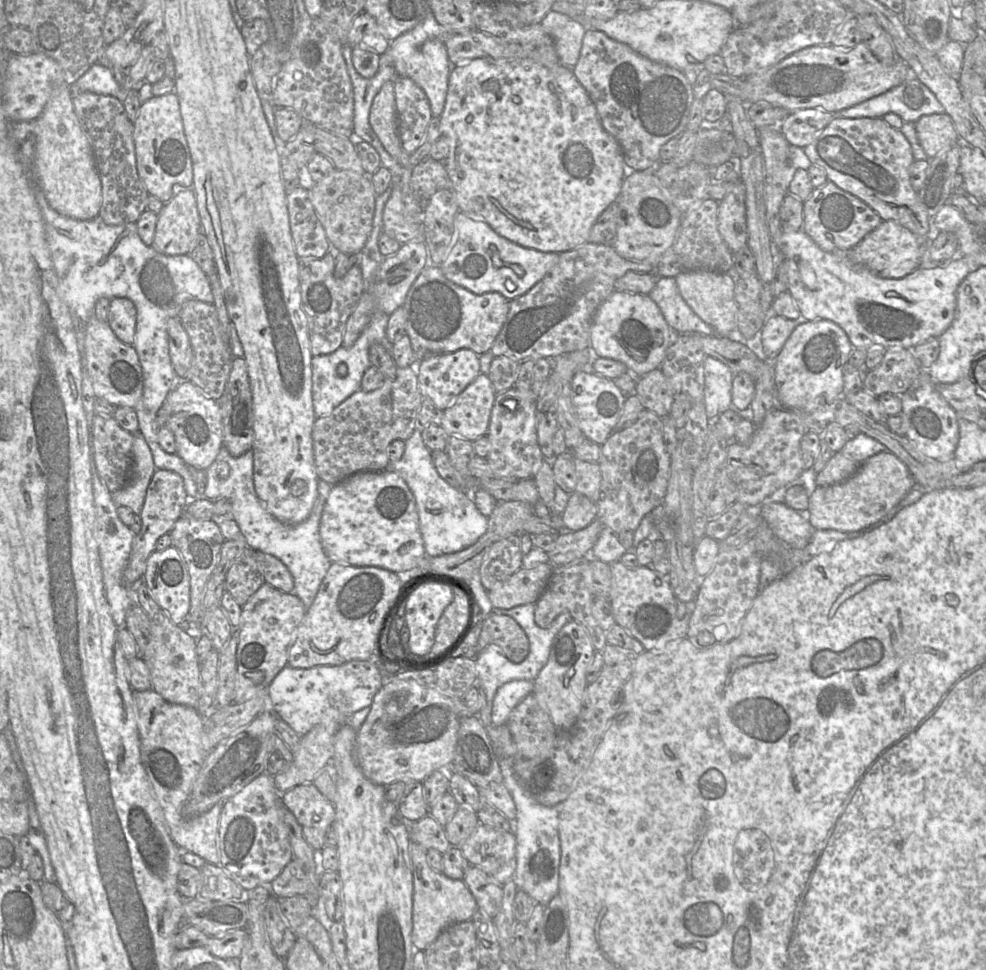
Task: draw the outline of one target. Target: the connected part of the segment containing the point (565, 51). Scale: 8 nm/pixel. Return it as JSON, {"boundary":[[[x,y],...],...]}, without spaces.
{"boundary":[[[554,10],[545,15],[541,26],[552,38],[561,64],[572,69],[579,60],[587,26]]]}

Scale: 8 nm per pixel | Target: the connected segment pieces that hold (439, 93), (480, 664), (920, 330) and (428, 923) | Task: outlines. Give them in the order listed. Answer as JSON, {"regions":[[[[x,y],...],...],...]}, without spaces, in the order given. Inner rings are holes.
{"regions":[[[[430,39],[410,56],[396,58],[394,68],[398,77],[407,77],[426,94],[433,118],[439,118],[444,110],[448,79],[452,64],[444,45],[444,39]]],[[[532,603],[511,609],[494,609],[493,612],[513,618],[526,633],[529,643],[526,643],[526,647],[518,647],[510,642],[511,637],[495,636],[494,644],[487,645],[477,654],[475,662],[478,681],[485,691],[486,702],[491,702],[492,705],[498,688],[503,684],[512,680],[535,680],[548,661],[553,639],[561,628],[572,620],[570,613],[564,611],[554,619],[549,627],[541,628],[535,623],[535,604]]],[[[803,230],[783,232],[779,250],[786,265],[787,291],[799,309],[802,320],[830,320],[845,331],[853,348],[866,350],[874,347],[912,350],[930,338],[939,338],[955,318],[957,289],[970,273],[963,257],[951,261],[946,267],[918,267],[901,279],[881,278],[850,259],[850,252],[832,253],[822,250]]],[[[410,840],[409,855],[413,872],[412,944],[415,951],[425,951],[444,929],[452,924],[471,920],[478,906],[463,880],[451,879],[430,867],[427,850],[421,845]]]]}

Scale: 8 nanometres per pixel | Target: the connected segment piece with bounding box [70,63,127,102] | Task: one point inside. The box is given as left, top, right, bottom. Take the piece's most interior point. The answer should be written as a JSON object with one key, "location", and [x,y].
{"location":[99,79]}

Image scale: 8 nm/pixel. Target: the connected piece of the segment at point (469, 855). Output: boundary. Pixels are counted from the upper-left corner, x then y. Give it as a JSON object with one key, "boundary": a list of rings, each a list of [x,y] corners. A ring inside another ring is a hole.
{"boundary":[[[481,823],[459,846],[470,865],[476,866],[504,885],[516,870],[516,837],[513,831],[499,831]]]}

